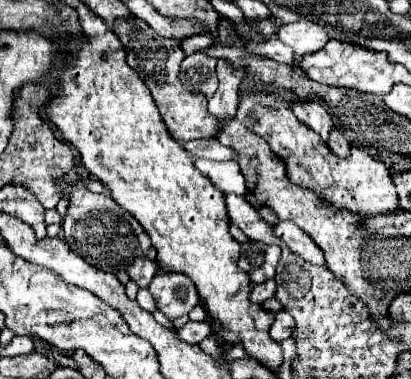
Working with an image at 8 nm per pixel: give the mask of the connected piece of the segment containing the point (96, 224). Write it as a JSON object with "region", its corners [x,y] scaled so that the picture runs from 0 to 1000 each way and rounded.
{"region":[[[156,475],[151,491],[170,522],[165,559],[151,580],[151,617],[161,644],[170,644],[170,660],[190,665],[214,697],[253,718],[282,718],[307,707],[307,697],[326,691],[331,681],[355,675],[365,628],[321,565],[302,565],[302,554],[263,512],[224,512],[200,485],[165,491]]]}

